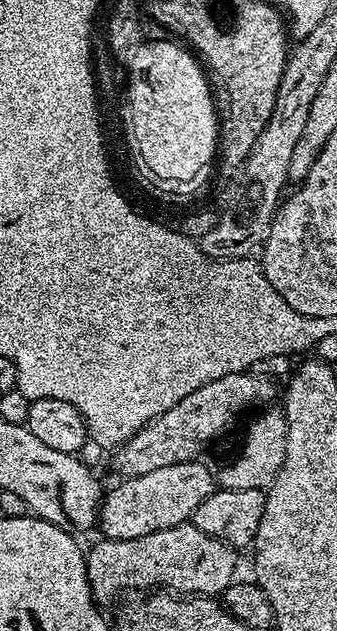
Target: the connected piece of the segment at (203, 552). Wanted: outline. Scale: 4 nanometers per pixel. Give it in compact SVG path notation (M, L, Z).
M193 521L181 522L179 526L148 532L148 536L140 536L136 540L116 540L106 538L95 544L86 554L86 571L90 581L90 591L95 602L105 604L113 600L117 594L130 590L135 586L142 592L150 592L155 588L165 588L179 596L220 596L230 583L235 581L234 569L238 566L235 547L222 542L219 538L200 532Z

